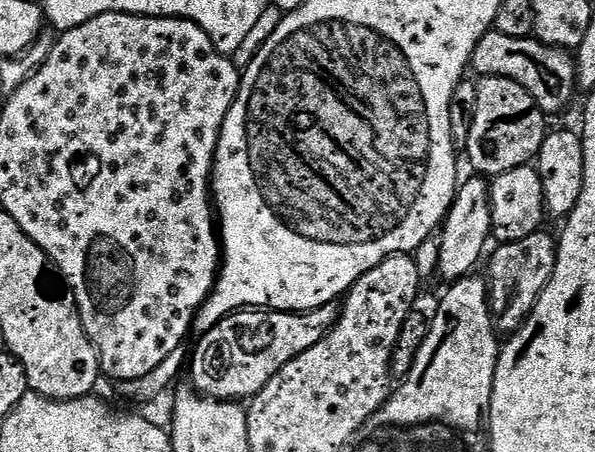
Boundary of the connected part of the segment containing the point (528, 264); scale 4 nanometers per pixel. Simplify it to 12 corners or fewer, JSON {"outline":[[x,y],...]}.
{"outline":[[558,239],[500,243],[489,262],[494,327],[512,336],[555,272]]}

